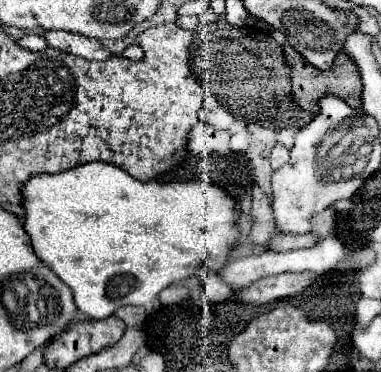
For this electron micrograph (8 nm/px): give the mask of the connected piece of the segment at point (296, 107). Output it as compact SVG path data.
M281 46L281 54L285 56L285 60L289 64L289 70L293 72L293 90L291 90L293 108L289 108L289 126L293 126L293 128L307 126L319 114L319 100L323 96L329 96L329 94L343 98L353 108L361 108L363 82L361 82L361 76L359 76L359 68L357 68L357 64L345 52L341 52L337 56L333 68L329 72L323 72L323 74L321 74L321 70L313 68L309 62L305 62L305 58L301 54L297 54L289 46Z

